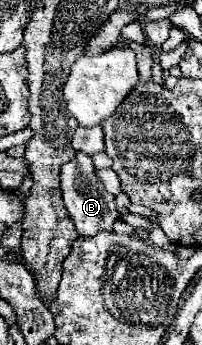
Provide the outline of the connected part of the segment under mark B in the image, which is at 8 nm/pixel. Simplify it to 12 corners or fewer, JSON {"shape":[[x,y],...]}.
{"shape":[[89,155],[61,165],[65,207],[83,237],[111,231],[113,195]]}

